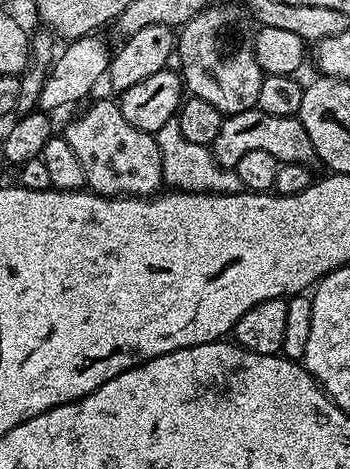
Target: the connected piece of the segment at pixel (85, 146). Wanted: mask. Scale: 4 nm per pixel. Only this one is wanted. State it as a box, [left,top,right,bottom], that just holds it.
[65,100,164,198]

